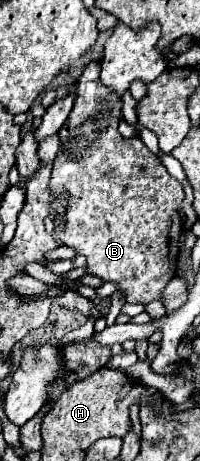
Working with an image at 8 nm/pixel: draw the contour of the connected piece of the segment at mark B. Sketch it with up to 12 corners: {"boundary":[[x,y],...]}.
{"boundary":[[99,63],[59,131],[51,235],[161,299],[177,273],[183,187],[117,125]]}

